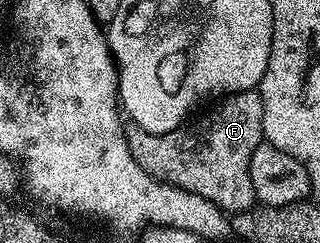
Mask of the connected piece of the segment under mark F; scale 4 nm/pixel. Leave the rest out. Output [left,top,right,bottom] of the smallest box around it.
[125,90,264,213]

